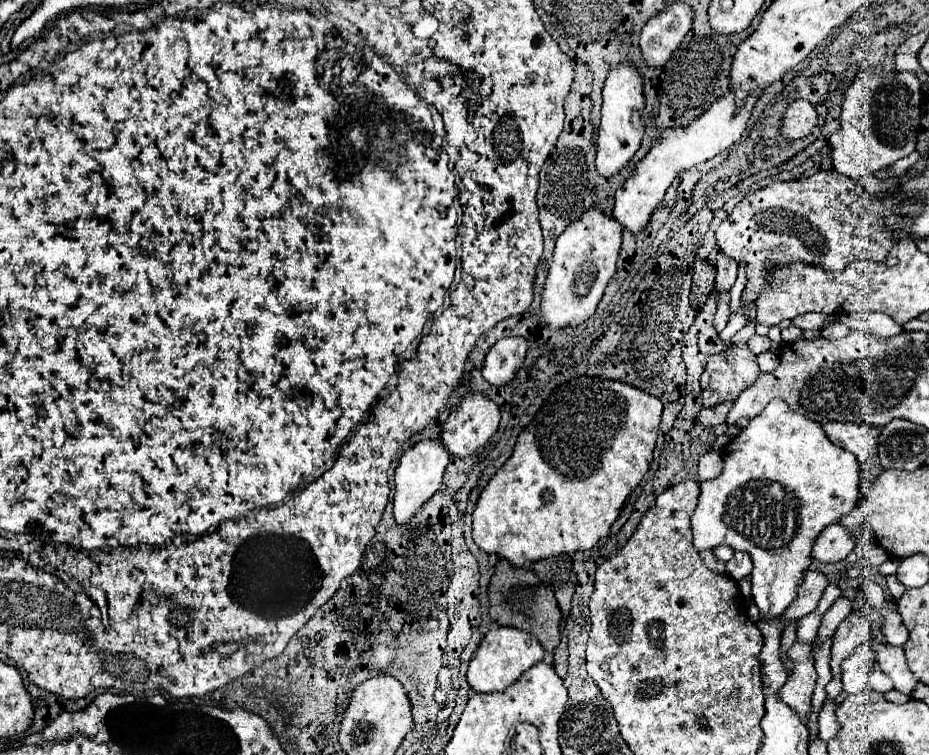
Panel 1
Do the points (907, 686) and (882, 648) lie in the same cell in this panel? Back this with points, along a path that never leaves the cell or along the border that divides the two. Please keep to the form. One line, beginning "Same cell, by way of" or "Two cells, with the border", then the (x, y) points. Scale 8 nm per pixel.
Same cell, by way of (900, 667)

